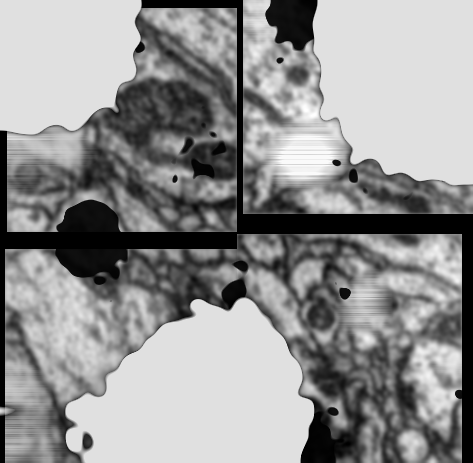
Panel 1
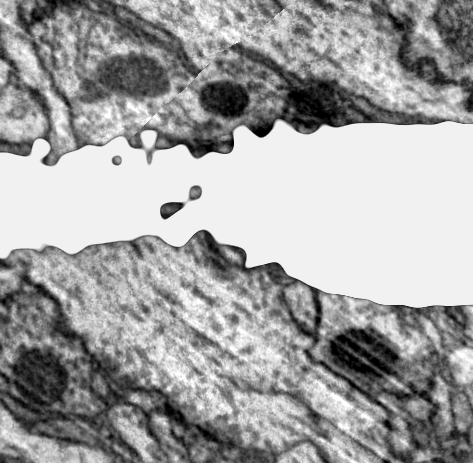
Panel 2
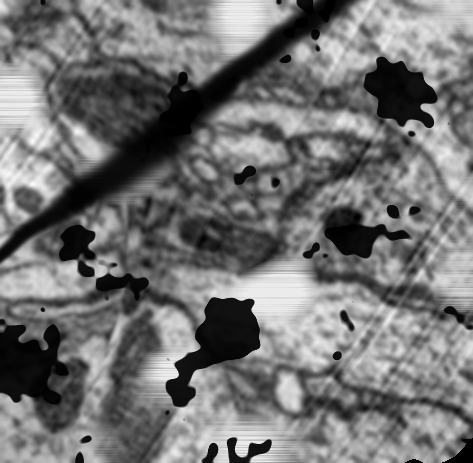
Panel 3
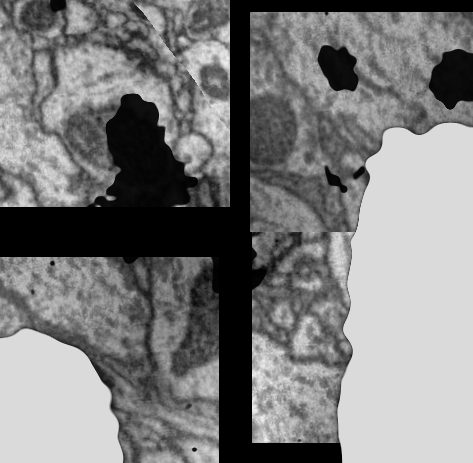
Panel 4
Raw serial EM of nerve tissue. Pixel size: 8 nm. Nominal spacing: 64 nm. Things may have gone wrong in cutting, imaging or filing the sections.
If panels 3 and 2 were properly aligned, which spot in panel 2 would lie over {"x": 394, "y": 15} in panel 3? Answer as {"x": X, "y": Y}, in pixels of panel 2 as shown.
{"x": 94, "y": 256}

